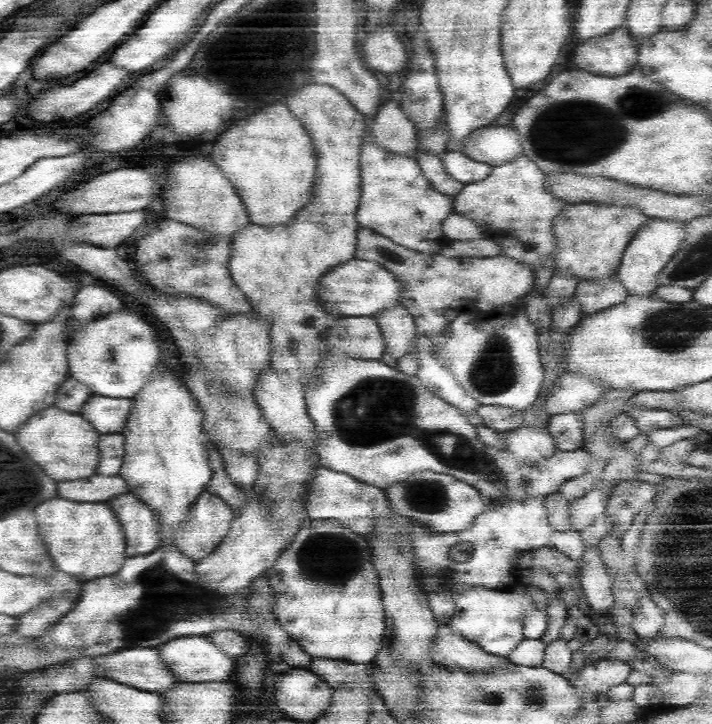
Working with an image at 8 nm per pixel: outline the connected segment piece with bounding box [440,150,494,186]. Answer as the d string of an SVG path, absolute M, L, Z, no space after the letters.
M456 150L456 152L446 152L440 156L442 158L442 164L448 172L448 176L452 176L454 180L462 182L462 184L476 184L476 182L482 182L484 178L488 178L492 174L492 164L486 164L486 162L476 162L472 158L468 158L462 150Z

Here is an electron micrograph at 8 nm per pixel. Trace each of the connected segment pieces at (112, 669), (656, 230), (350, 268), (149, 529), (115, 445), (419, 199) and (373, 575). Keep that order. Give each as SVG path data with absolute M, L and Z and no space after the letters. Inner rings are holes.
M130 648L98 656L98 666L102 670L100 676L112 678L136 690L162 694L178 684L176 676L160 660L158 648Z
M650 220L646 228L642 228L630 242L628 250L624 252L624 260L620 264L620 270L616 278L620 284L628 290L630 296L640 296L640 298L652 298L658 288L654 288L654 282L658 280L660 272L670 264L674 252L682 248L686 224L682 222L670 222L670 220Z
M354 258L322 278L318 300L322 300L320 304L334 314L374 316L380 310L390 310L390 308L402 304L402 284L398 282L398 278L392 272L388 272L380 264Z
M122 494L108 500L110 508L122 520L126 534L126 556L146 556L162 550L166 544L166 526L158 516L158 510L138 500L134 494Z
M104 434L98 442L98 448L100 448L98 474L120 476L126 458L126 438L122 434Z
M368 116L366 118L366 134L364 134L364 142L360 148L362 150L362 156L360 156L362 198L360 198L360 208L358 208L356 220L362 230L376 232L378 236L386 236L388 240L394 240L396 244L402 244L404 248L410 248L412 252L416 250L420 254L434 256L434 254L438 254L440 248L444 248L444 246L440 246L440 240L444 236L428 238L428 232L432 232L432 228L434 228L434 224L432 224L428 230L422 230L426 234L420 238L420 236L416 236L416 230L420 232L420 228L414 228L412 224L424 222L424 228L426 228L428 226L426 222L430 222L430 220L420 220L420 218L430 216L430 218L434 218L436 228L440 232L440 224L444 224L444 220L456 208L454 198L440 194L432 188L432 184L426 180L416 158L398 156L394 152L384 150L382 146L378 146L370 136L372 126L374 126L374 118ZM408 232L414 232L414 234L408 234Z
M314 520L310 528L302 528L292 540L294 542L286 548L286 552L270 568L270 572L274 572L274 576L270 576L270 580L268 580L270 588L272 588L272 594L276 598L272 614L280 622L282 630L288 632L294 638L294 642L300 644L312 658L340 660L340 662L350 662L350 664L372 664L376 660L376 654L384 648L384 642L386 642L386 620L384 620L384 598L380 596L380 576L378 576L378 570L372 562L372 552L370 552L370 546L366 544L364 536L356 534L348 526L336 526L334 520Z

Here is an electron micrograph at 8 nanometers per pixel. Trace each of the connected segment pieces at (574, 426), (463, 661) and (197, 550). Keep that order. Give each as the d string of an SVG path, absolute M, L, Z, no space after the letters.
M564 412L550 416L546 430L556 440L560 452L572 452L584 448L584 422L580 412Z
M450 624L438 626L438 636L430 648L432 658L442 668L458 668L462 672L488 672L510 664L504 656L494 656L486 652L476 642L460 636Z
M202 492L200 498L196 500L196 504L192 504L186 520L176 528L176 534L174 534L174 544L176 548L190 556L192 560L200 562L204 560L206 556L210 556L220 544L222 540L228 536L230 528L232 528L232 520L236 518L234 510L232 510L232 504L228 504L226 500L222 500L220 496L216 494L210 494L210 492Z

